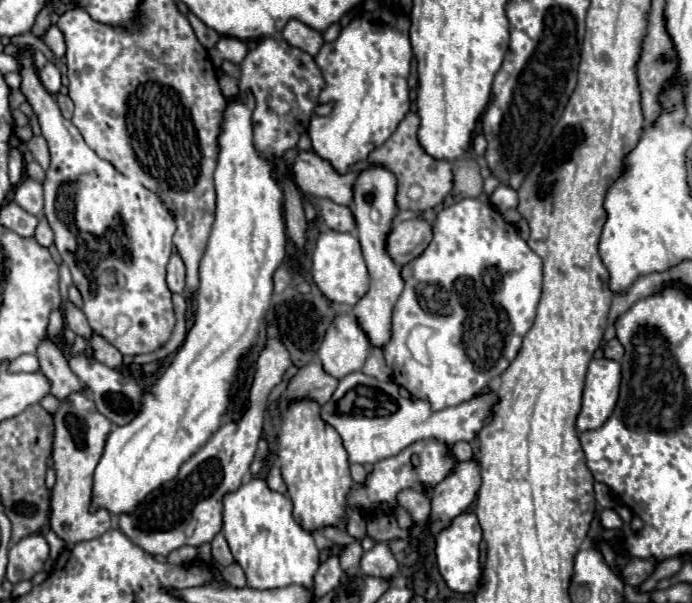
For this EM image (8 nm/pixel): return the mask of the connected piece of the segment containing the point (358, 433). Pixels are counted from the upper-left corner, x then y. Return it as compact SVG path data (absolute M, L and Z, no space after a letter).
M351 372L339 380L333 396L321 406L321 420L339 432L351 464L377 464L379 460L397 456L413 442L429 440L431 436L449 446L459 440L473 442L483 428L483 422L489 420L495 400L495 394L485 394L455 408L431 412L425 400L403 398L395 384L379 382L363 372Z

